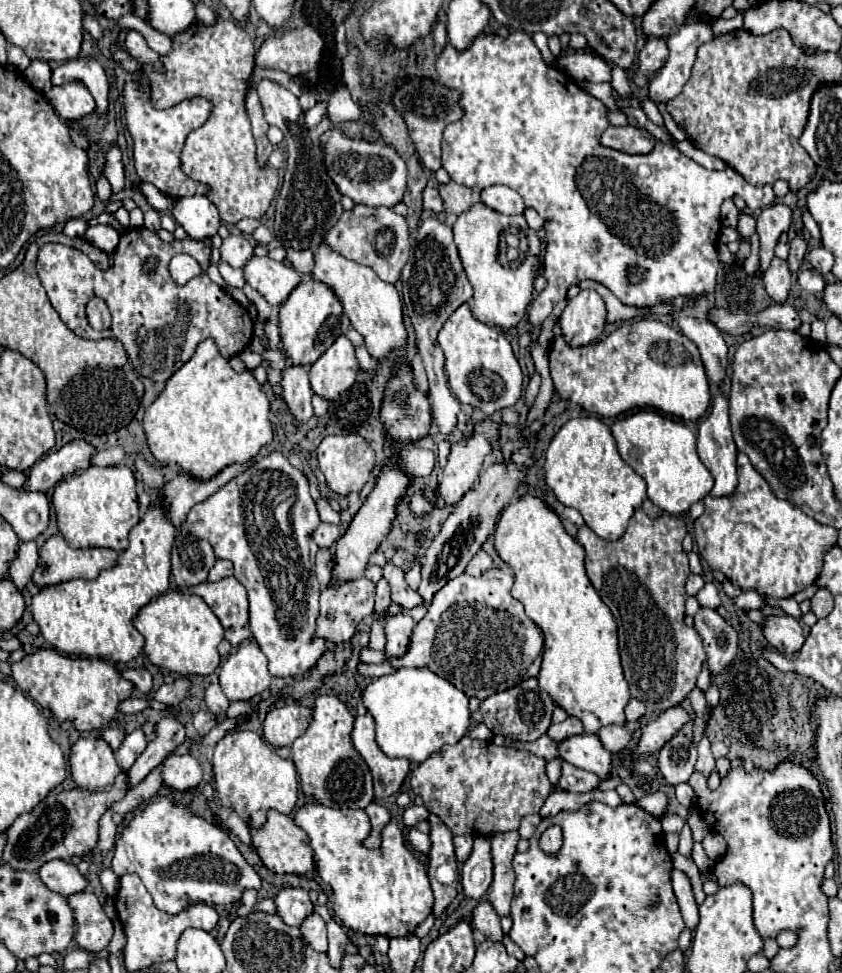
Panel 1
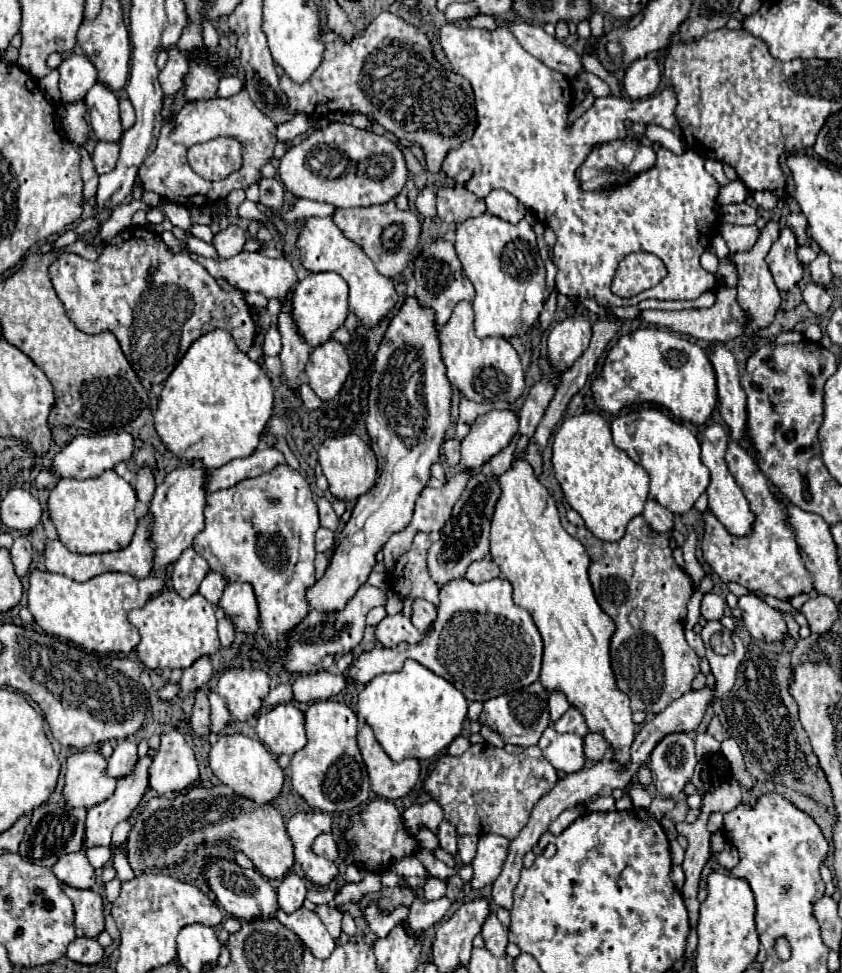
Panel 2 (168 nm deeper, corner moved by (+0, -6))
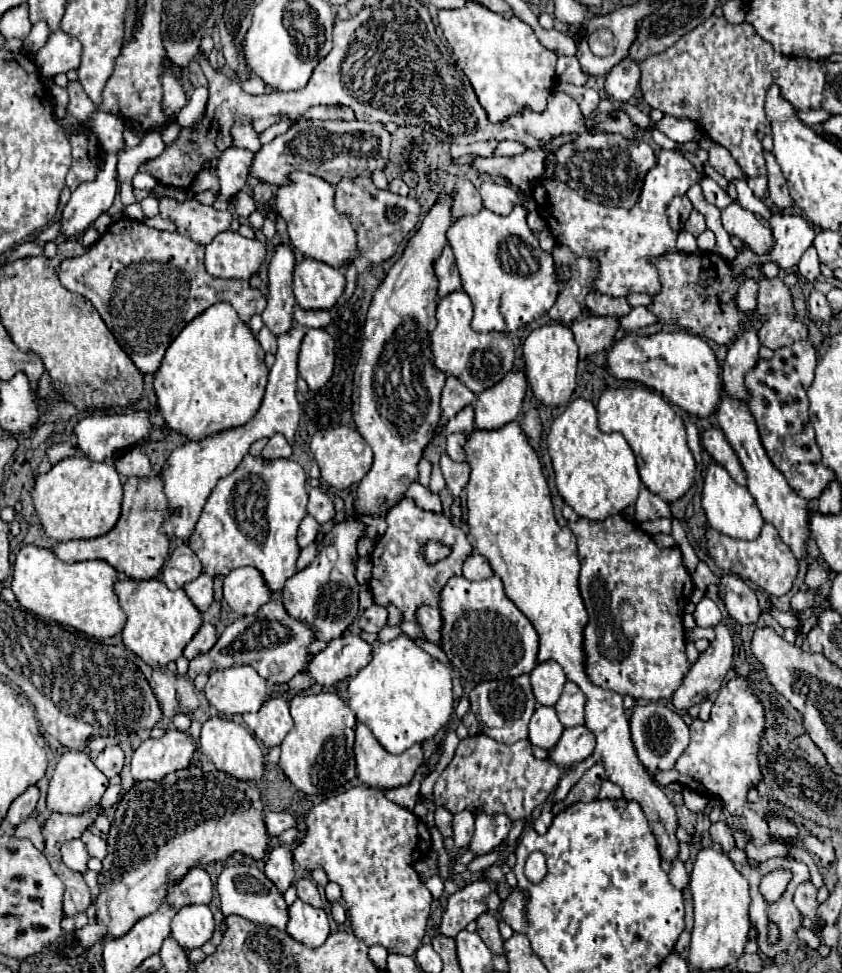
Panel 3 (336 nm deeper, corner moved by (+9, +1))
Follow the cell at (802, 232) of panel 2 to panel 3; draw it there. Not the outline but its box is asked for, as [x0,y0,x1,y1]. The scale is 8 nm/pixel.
[764,151,794,209]

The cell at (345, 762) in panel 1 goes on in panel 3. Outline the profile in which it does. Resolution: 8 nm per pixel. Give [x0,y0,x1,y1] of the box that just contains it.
[280,693,356,795]

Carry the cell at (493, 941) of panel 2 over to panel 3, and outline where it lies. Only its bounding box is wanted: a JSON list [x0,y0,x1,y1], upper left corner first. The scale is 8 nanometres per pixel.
[476,913,506,955]

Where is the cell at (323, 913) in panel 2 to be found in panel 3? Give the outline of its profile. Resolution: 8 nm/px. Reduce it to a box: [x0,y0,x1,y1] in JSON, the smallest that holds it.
[296,877,322,907]

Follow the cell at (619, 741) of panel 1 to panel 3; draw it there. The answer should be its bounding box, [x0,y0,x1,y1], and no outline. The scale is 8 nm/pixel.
[548,725,596,767]

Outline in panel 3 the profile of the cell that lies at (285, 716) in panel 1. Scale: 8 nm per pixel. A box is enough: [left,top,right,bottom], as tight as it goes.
[244,697,294,747]

